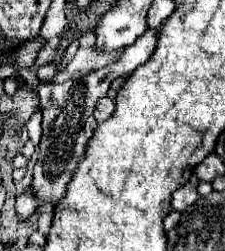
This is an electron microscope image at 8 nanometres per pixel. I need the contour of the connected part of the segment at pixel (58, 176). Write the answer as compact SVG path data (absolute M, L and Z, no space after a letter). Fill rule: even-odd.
M148 29L134 45L124 49L118 63L112 63L104 69L92 71L92 73L88 73L84 77L78 77L78 79L70 79L70 81L64 81L64 83L46 83L46 85L38 87L40 109L42 109L42 115L44 115L44 119L42 119L44 135L40 139L40 145L38 145L40 151L38 151L36 163L34 163L32 189L36 191L38 199L42 201L40 207L50 199L54 199L58 203L64 197L66 185L72 179L78 161L84 157L86 145L88 145L88 141L94 133L96 123L94 123L92 113L94 113L96 101L100 97L106 97L106 93L110 89L110 83L116 77L130 75L138 65L148 61L148 57L154 53L154 47L156 47L156 37L154 37L154 31Z

